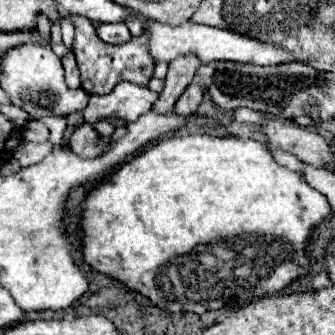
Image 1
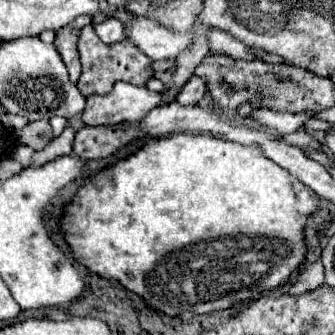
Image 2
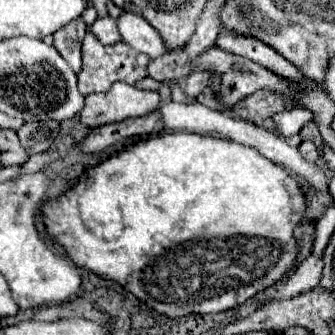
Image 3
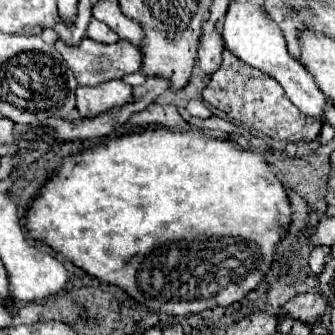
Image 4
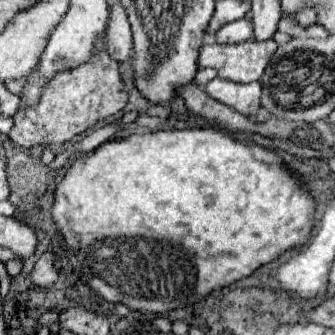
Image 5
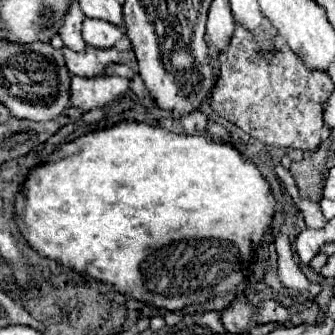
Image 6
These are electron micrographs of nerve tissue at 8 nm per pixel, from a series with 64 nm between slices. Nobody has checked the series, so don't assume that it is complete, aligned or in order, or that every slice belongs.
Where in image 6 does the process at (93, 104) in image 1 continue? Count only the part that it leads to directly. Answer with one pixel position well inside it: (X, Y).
(87, 94)

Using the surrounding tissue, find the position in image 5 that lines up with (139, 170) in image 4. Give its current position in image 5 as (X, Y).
(195, 170)

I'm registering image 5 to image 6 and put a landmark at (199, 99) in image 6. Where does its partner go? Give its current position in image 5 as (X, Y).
(135, 99)

